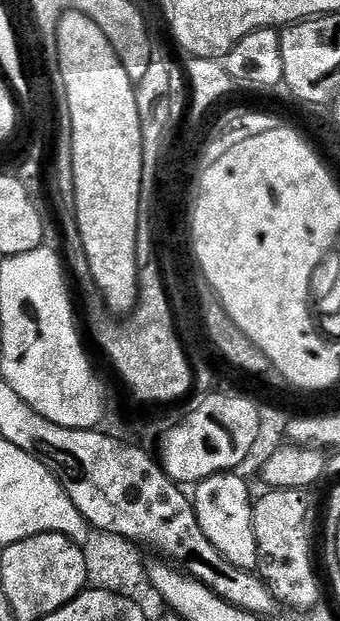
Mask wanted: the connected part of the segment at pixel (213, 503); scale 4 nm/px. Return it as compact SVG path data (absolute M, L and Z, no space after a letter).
M238 472L218 473L209 479L198 482L194 486L193 500L197 523L201 523L201 531L205 531L205 539L221 551L221 555L233 567L250 569L259 568L257 555L257 535L253 531L253 511L255 501L251 497L251 489L239 478Z

